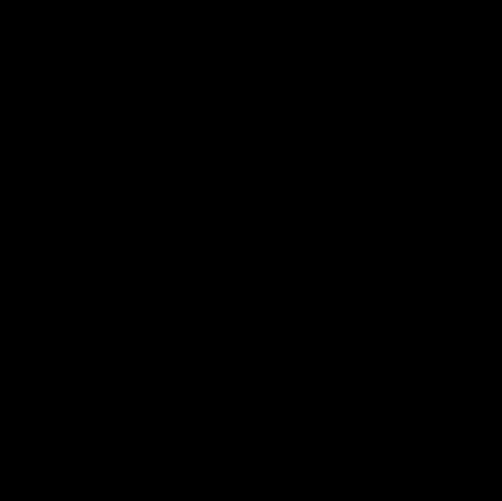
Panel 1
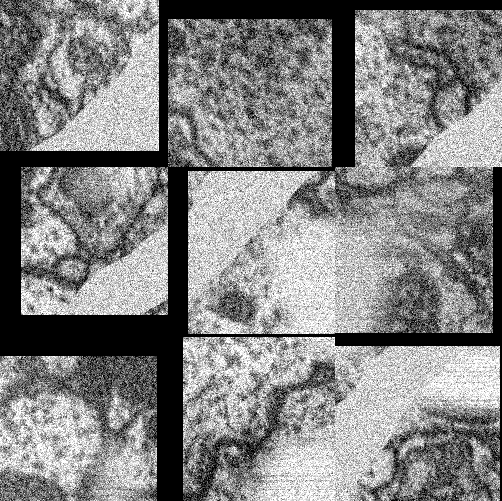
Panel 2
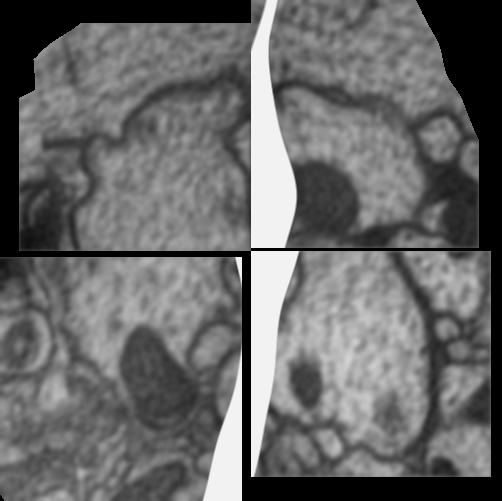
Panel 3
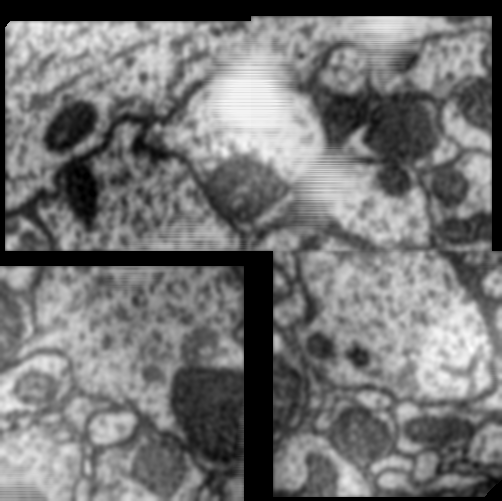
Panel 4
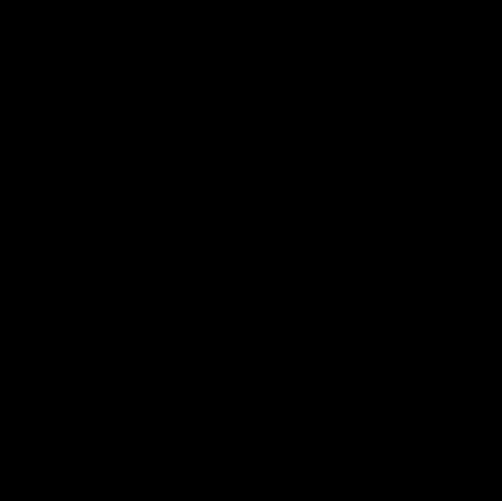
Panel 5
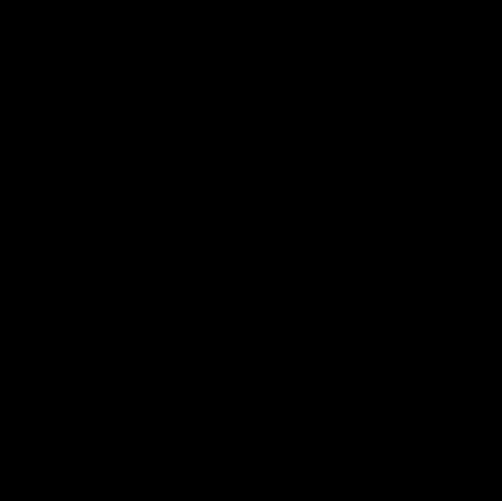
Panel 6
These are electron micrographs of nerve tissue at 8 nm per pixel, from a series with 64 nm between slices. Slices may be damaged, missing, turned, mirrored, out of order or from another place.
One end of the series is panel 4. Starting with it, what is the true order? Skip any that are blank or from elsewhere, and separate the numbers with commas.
4, 2, 3

